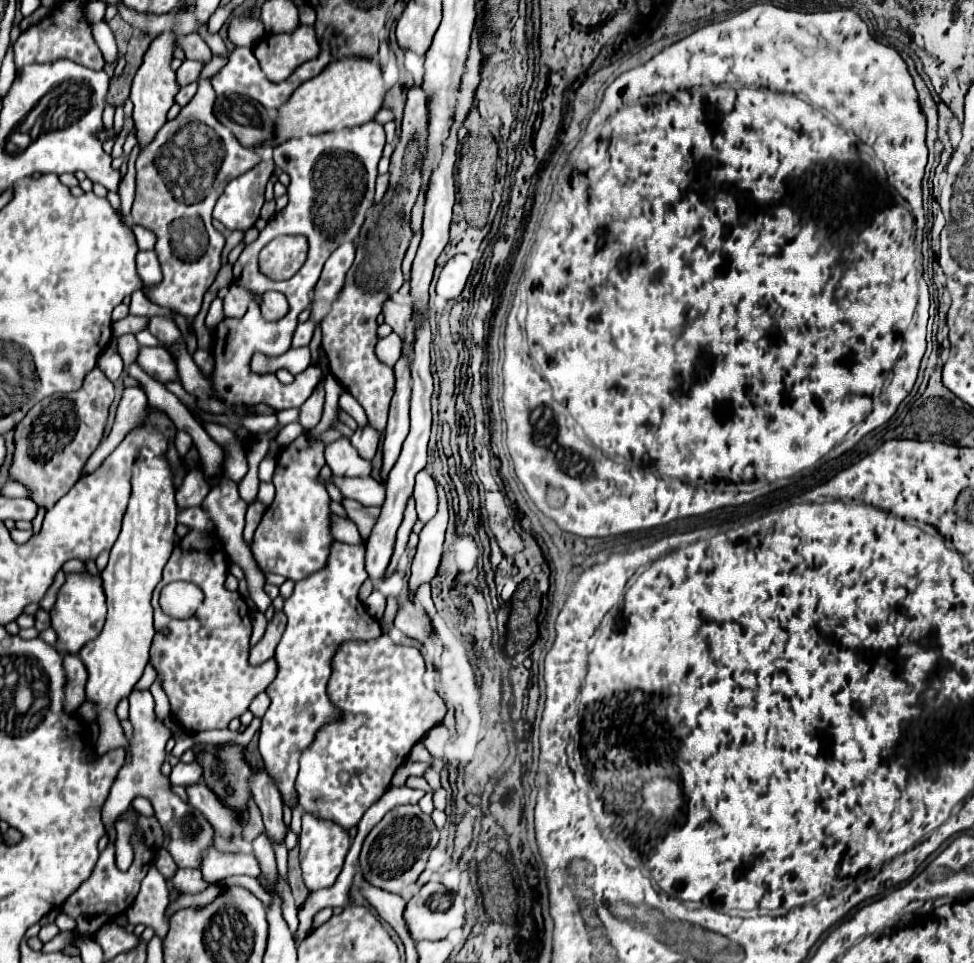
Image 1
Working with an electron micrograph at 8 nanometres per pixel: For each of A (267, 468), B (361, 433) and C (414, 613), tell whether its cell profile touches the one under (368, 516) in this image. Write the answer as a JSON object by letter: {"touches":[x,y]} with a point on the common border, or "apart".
{"A":"apart","B":"apart","C":"apart"}

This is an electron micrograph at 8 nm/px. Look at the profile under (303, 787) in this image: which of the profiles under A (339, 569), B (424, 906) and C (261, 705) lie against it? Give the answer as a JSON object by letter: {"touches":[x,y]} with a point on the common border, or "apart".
{"A":{"touches":[332,701]},"B":"apart","C":"apart"}

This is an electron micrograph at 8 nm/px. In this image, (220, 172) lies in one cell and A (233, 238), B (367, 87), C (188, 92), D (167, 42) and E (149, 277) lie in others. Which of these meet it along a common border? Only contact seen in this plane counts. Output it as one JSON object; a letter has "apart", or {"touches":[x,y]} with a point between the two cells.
{"A":{"touches":[222,250]},"B":{"touches":[259,154]},"C":{"touches":[192,96]},"D":{"touches":[155,136]},"E":{"touches":[161,272]}}

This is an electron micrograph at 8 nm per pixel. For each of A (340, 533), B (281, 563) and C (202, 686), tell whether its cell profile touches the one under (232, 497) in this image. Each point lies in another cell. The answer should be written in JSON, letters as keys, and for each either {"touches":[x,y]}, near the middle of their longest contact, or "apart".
{"A":"apart","B":{"touches":[254,559]},"C":{"touches":[216,532]}}

